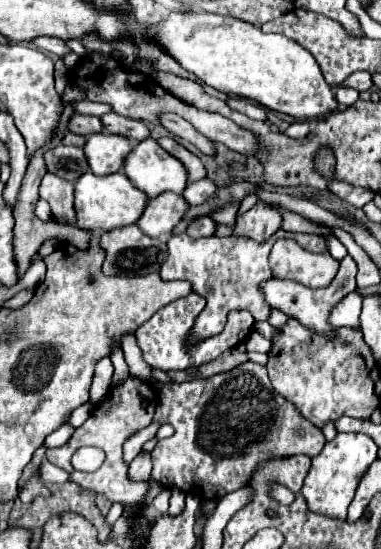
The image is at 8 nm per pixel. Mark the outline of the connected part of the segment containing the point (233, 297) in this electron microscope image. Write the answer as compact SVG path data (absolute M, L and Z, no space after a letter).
M278 230L274 236L270 236L266 242L256 242L252 238L238 238L238 236L228 236L228 238L190 238L186 232L184 234L172 234L168 240L168 260L160 268L162 280L186 280L192 284L192 292L200 294L206 298L206 310L198 316L196 328L192 328L190 340L202 340L208 336L218 334L224 324L226 316L232 310L250 310L256 318L256 322L268 320L272 308L260 296L260 284L264 280L274 278L272 268L268 262L272 244L280 238L294 238L302 248L310 252L328 252L328 244L322 236L316 234L292 234Z

